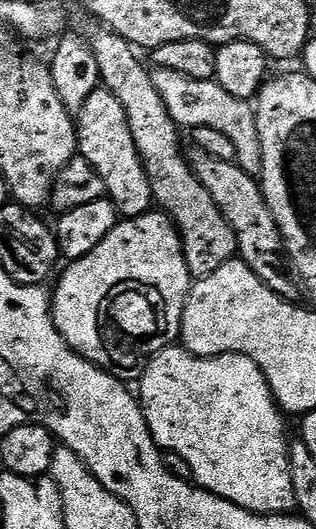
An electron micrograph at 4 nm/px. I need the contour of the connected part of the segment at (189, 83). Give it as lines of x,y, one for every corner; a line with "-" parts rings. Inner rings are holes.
157,69
152,72
153,84
163,97
163,105
167,105
167,113
177,122
178,128
192,129
206,127
231,137
231,145
235,145
236,164
248,175
260,176
263,163
263,145
259,141
259,125
254,104
248,99
231,97
223,85
213,79
192,79
183,77
183,73
175,73
171,69

